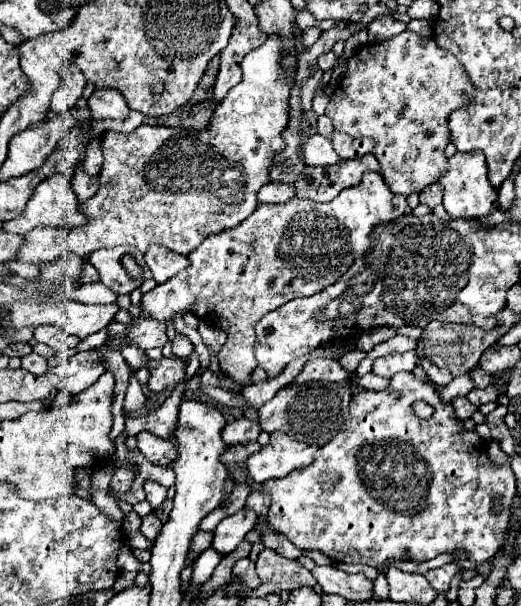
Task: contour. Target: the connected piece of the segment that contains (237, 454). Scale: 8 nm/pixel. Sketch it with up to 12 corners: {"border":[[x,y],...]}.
{"border":[[257,442],[229,446],[223,452],[227,466],[243,464],[251,454],[259,452]]}

